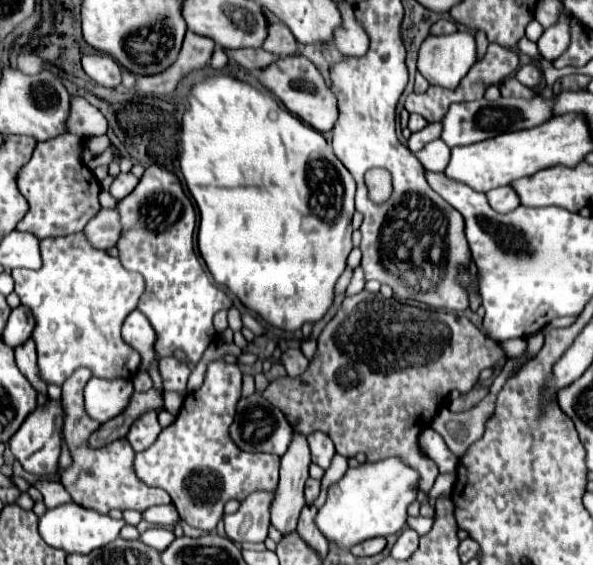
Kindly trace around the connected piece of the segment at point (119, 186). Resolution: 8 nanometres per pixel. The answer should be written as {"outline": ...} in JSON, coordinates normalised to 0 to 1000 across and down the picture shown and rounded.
{"outline":[[[201,306],[201,310],[194,313],[194,320],[187,324],[184,338],[187,338],[187,345],[191,345],[197,356],[204,356],[211,345],[218,345],[218,342],[228,335],[231,324],[234,324],[234,320],[231,320],[221,306]]]}

